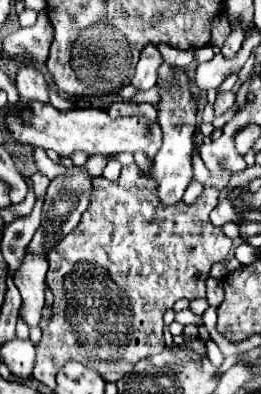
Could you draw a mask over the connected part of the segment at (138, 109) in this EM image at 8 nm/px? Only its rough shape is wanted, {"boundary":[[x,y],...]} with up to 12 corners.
{"boundary":[[127,99],[111,101],[107,113],[143,115],[157,121],[157,107],[149,103],[131,103]]}

